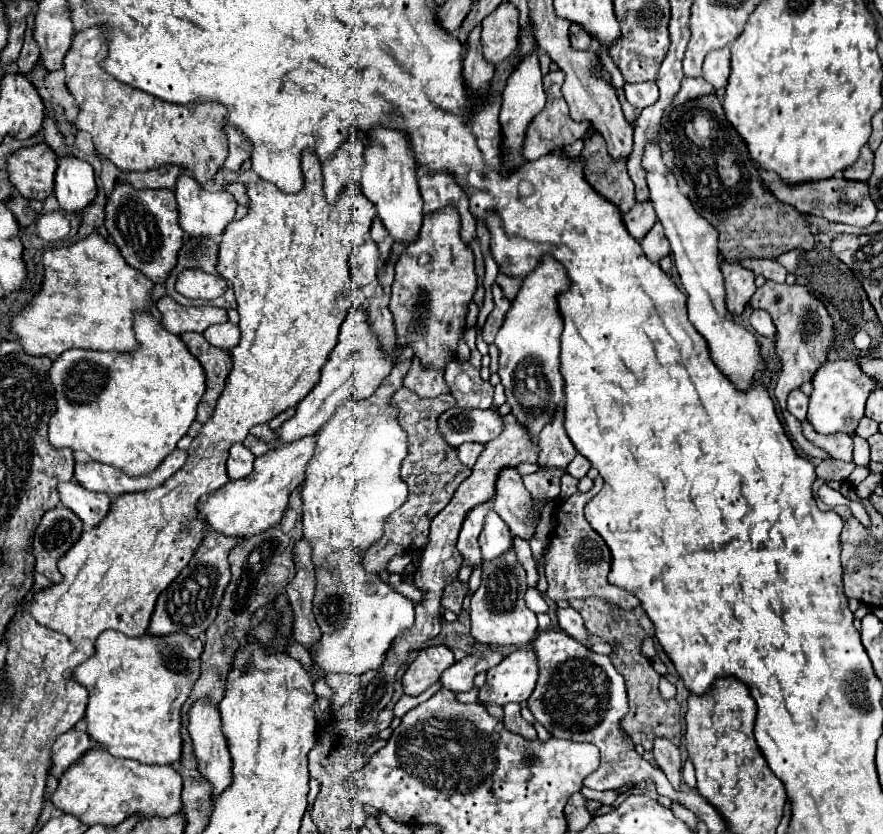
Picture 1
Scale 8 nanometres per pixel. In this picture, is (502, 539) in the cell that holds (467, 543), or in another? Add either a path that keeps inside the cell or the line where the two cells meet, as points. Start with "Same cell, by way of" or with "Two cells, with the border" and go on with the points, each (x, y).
Two cells, with the border (483, 561), (481, 555), (481, 548), (479, 547), (479, 537), (482, 533), (483, 525), (485, 524), (486, 516), (491, 512), (491, 509), (493, 509)

